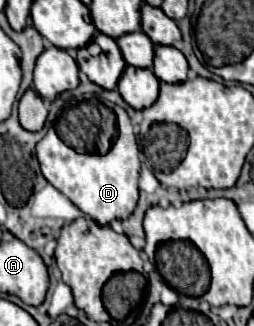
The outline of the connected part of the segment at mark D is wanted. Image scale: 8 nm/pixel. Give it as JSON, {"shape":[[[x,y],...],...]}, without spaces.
{"shape":[[[104,100],[103,103],[114,111],[118,124],[117,132],[119,132],[107,154],[75,152],[71,146],[59,140],[54,127],[49,128],[45,138],[35,146],[35,154],[37,154],[41,172],[47,178],[47,182],[51,182],[59,192],[63,192],[85,216],[105,226],[115,218],[127,218],[137,206],[137,198],[139,198],[137,180],[139,180],[141,170],[141,150],[126,111],[109,101]]]}

